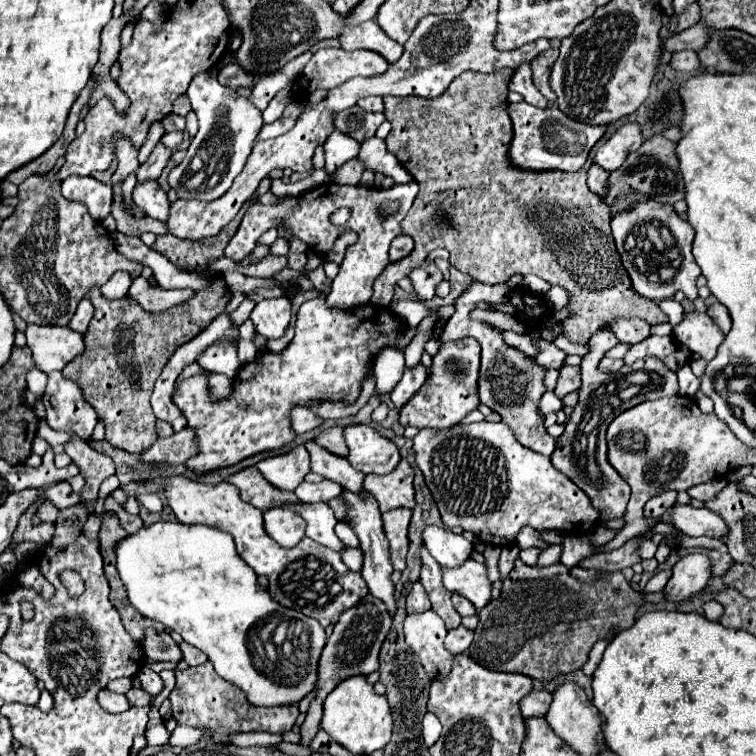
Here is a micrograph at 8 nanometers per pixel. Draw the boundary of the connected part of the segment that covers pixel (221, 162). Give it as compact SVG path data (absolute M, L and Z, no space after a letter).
M208 71L192 79L186 95L198 115L200 131L192 139L182 163L170 169L168 185L178 193L178 199L214 201L232 187L234 179L244 169L244 163L252 153L256 135L264 125L262 113L246 97L238 97L232 89L224 85L210 85Z

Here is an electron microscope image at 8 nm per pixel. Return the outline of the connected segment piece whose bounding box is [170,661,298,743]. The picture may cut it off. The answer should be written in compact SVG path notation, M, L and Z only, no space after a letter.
M210 661L198 667L188 667L184 671L176 671L176 687L170 693L172 717L180 725L192 727L208 727L214 733L214 741L222 743L230 733L246 733L246 731L268 731L268 733L284 733L294 727L298 717L296 705L284 707L256 707L248 703L244 691L238 691L234 683L220 679L216 675Z

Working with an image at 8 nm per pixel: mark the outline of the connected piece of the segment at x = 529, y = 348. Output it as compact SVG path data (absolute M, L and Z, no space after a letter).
M500 331L500 333L502 333L502 337L504 337L504 341L506 341L508 345L520 349L522 353L526 353L526 355L530 355L530 357L536 355L536 349L534 349L534 345L528 341L528 335L526 335L526 333L514 333L514 331Z

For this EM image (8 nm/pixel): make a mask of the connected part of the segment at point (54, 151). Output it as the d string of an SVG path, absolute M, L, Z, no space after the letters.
M90 77L90 81L88 81L88 85L82 89L82 93L78 95L78 99L76 99L76 103L72 105L72 109L70 109L70 115L68 115L68 119L66 119L66 127L64 127L64 133L62 133L62 137L46 151L46 153L42 153L40 157L36 157L36 159L32 159L30 163L26 163L26 165L22 165L22 167L18 167L16 171L12 171L12 173L8 173L8 181L10 183L14 183L14 185L18 185L20 181L24 181L26 177L30 177L30 175L34 175L34 173L46 173L46 171L50 171L52 167L54 167L54 163L56 163L56 159L60 157L60 155L64 155L64 151L66 151L66 147L70 145L70 141L76 137L74 135L74 129L76 129L76 123L80 121L80 111L86 107L86 103L88 103L88 99L90 99L90 95L92 95L92 83L94 83L96 79L94 77Z

